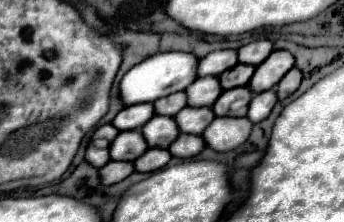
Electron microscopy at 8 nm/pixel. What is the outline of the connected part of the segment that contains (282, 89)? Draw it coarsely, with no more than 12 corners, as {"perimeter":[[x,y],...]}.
{"perimeter":[[290,69],[276,85],[278,99],[292,95],[302,81],[300,69]]}

